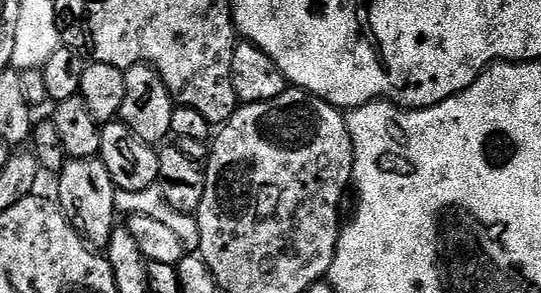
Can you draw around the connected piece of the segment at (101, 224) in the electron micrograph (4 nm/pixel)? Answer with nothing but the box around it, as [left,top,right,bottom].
[56,157,118,249]

